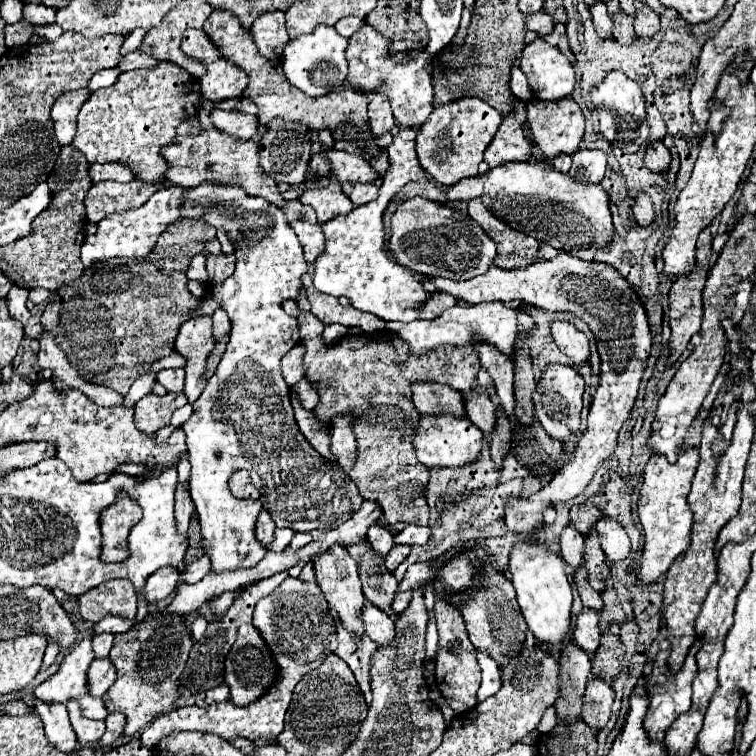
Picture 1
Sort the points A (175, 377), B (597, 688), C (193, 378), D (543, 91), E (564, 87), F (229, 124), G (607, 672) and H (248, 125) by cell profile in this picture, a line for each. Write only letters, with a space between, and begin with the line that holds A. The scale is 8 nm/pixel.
A
B
C
D E
F H
G

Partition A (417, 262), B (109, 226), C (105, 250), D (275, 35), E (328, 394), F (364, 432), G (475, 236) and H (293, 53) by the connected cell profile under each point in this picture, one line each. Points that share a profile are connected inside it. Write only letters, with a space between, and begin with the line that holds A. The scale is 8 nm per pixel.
A G
B C
D
E F
H

